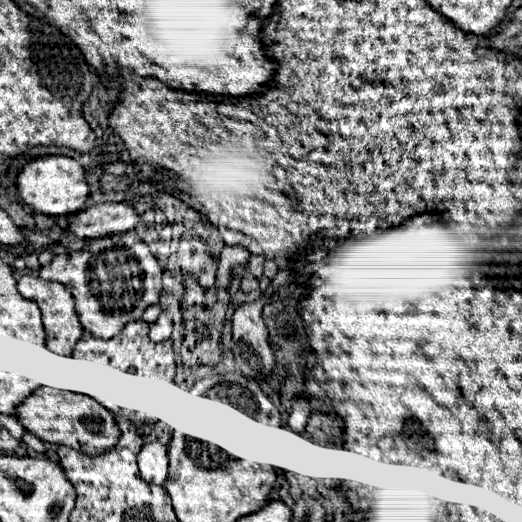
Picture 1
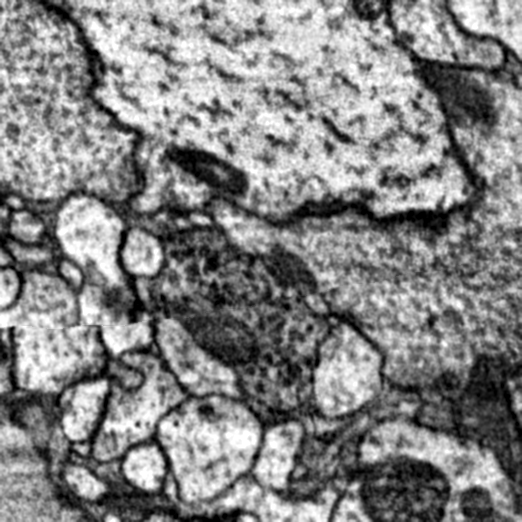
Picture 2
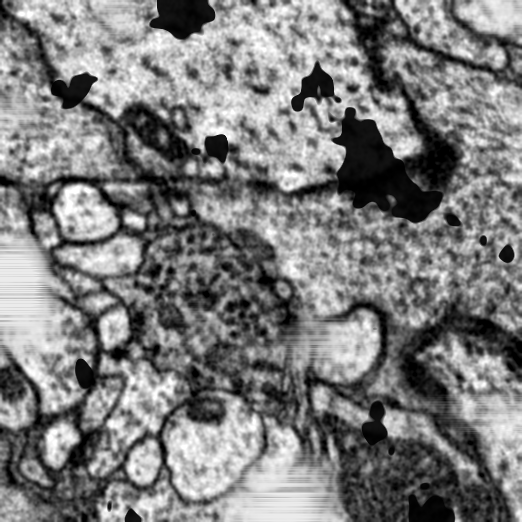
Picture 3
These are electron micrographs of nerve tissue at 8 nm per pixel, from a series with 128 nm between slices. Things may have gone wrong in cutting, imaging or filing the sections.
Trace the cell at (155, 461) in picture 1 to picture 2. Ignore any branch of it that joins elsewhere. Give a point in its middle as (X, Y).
(144, 467)

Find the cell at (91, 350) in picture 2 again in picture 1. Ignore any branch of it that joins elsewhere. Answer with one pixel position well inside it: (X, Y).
(59, 313)

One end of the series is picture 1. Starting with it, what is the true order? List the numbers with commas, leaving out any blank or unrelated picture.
1, 3, 2

